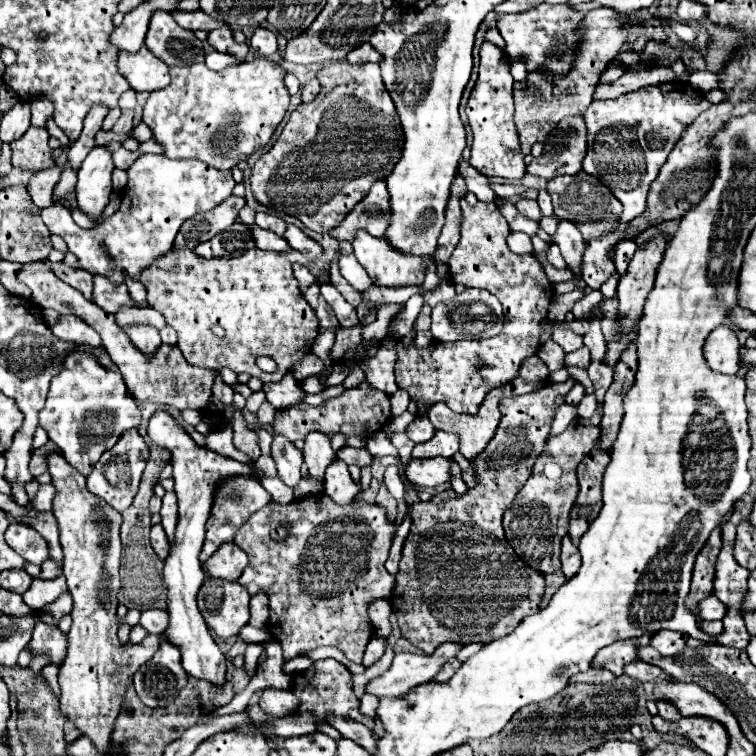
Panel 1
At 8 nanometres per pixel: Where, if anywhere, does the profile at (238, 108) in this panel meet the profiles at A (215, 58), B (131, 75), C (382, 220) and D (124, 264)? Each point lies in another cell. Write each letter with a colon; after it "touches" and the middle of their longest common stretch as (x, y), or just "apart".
A: touches (219, 70)
B: touches (167, 84)
C: apart
D: touches (196, 159)

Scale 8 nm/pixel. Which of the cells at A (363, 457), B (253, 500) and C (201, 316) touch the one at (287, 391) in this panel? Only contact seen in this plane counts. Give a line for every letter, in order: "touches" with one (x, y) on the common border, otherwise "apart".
A: apart
B: apart
C: touches (280, 379)

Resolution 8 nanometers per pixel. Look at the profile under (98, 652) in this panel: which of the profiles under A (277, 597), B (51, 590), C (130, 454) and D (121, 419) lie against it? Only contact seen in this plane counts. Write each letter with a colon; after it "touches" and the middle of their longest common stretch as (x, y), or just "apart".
A: apart
B: touches (66, 582)
C: touches (100, 497)
D: touches (79, 472)

